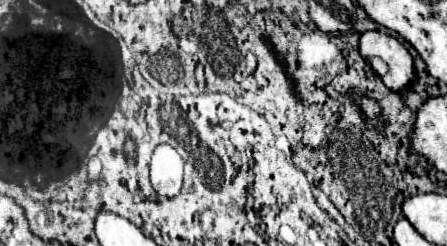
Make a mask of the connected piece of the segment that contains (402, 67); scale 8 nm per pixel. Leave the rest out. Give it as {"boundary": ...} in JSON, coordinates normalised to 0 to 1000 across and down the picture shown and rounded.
{"boundary":[[[855,126],[810,134],[805,224],[814,240],[850,232],[868,264],[868,297],[855,313],[855,329],[881,378],[904,378],[931,337],[931,280],[922,224],[877,142]]]}

